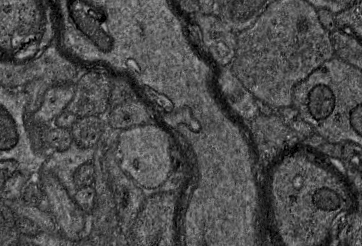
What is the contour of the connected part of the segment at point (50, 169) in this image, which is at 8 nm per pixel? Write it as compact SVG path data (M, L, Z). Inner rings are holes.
M73 140L67 150L51 150L42 165L41 173L54 174L65 187L67 193L74 199L78 189L74 174L76 170L85 163L92 163L96 147L82 148Z

